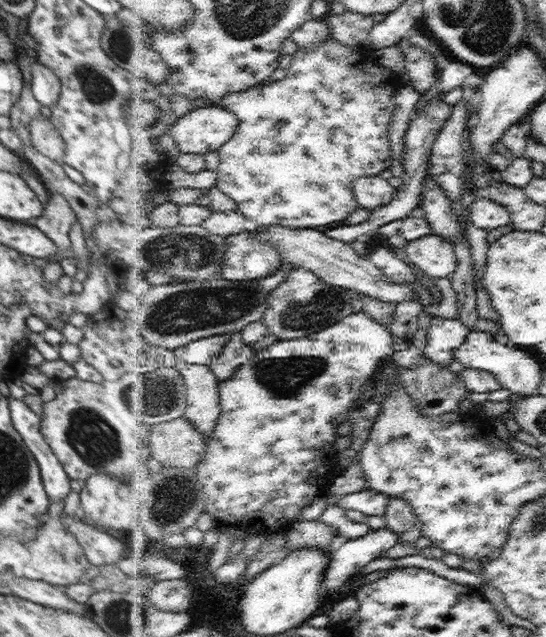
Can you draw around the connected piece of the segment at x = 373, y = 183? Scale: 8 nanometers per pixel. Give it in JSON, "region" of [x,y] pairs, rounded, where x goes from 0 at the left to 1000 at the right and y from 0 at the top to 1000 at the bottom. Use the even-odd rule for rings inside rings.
{"region":[[[696,275],[665,276],[654,281],[650,289],[652,309],[659,323],[681,331],[718,320],[731,297]]]}

